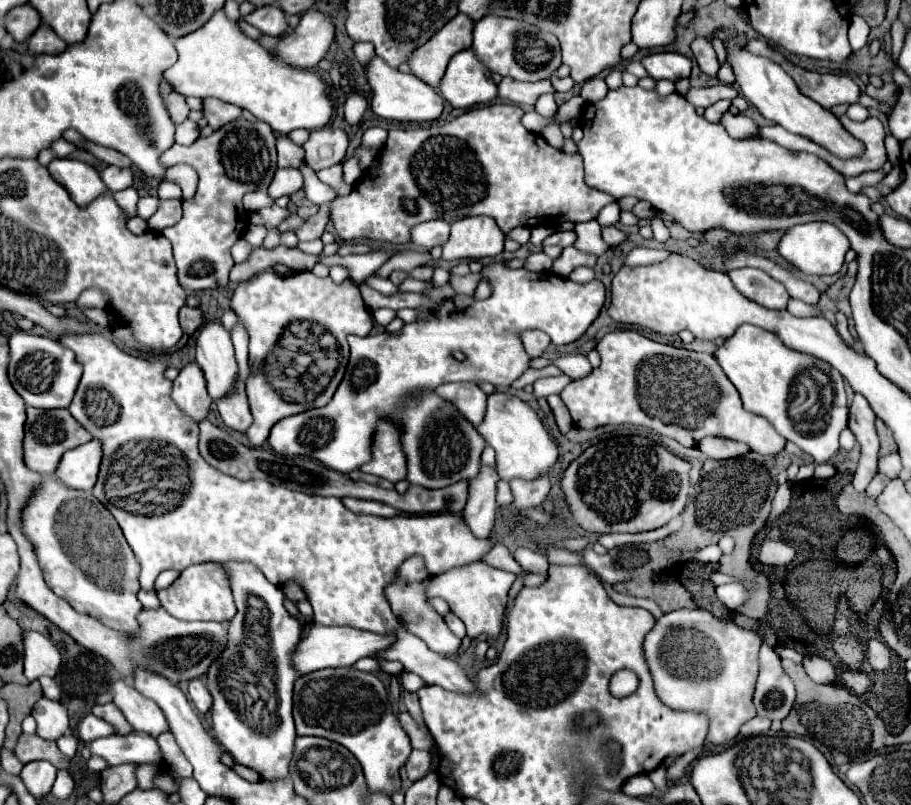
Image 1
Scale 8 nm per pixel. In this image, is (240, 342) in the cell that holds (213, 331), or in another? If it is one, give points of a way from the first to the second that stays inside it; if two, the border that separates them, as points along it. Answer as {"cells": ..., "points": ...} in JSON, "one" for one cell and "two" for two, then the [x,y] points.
{"cells":"two","points":[[230,331],[233,347],[235,350],[235,359],[237,360],[239,366],[238,378]]}

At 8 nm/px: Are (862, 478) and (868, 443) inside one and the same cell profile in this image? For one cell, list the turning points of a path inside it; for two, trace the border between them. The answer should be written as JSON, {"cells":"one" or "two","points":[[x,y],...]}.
{"cells":"one","points":[[867,461]]}

